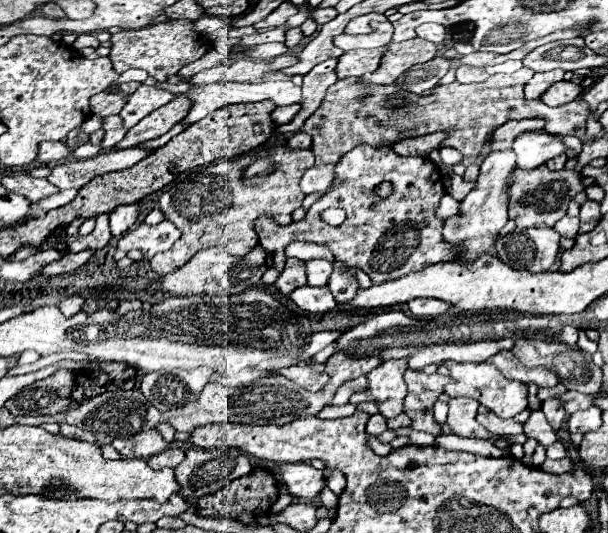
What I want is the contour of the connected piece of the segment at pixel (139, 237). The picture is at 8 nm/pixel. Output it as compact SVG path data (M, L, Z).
M163 221L159 225L147 225L141 223L133 229L129 229L121 239L119 239L119 249L131 251L131 249L141 249L145 253L145 259L151 261L153 255L159 251L169 251L173 243L181 237L181 231L171 225L171 221Z

